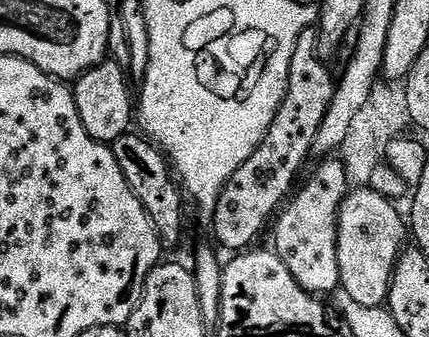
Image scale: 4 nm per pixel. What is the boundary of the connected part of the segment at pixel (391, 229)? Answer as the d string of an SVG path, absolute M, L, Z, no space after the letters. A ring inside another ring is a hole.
M367 185L346 195L337 214L337 256L341 287L359 305L382 306L389 298L389 282L407 240L406 220L399 217L397 203L387 195L375 193Z

